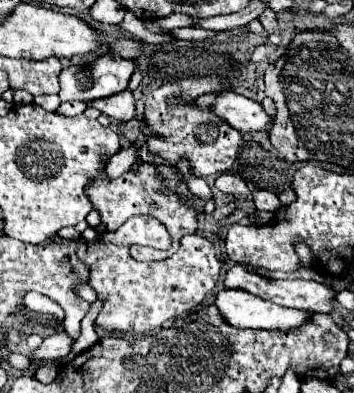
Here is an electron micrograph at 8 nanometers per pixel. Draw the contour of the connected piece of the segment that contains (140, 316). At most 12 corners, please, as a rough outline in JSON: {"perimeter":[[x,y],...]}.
{"perimeter":[[134,216],[80,238],[102,310],[96,326],[140,336],[194,310],[220,274],[200,234],[160,262],[164,226]]}

